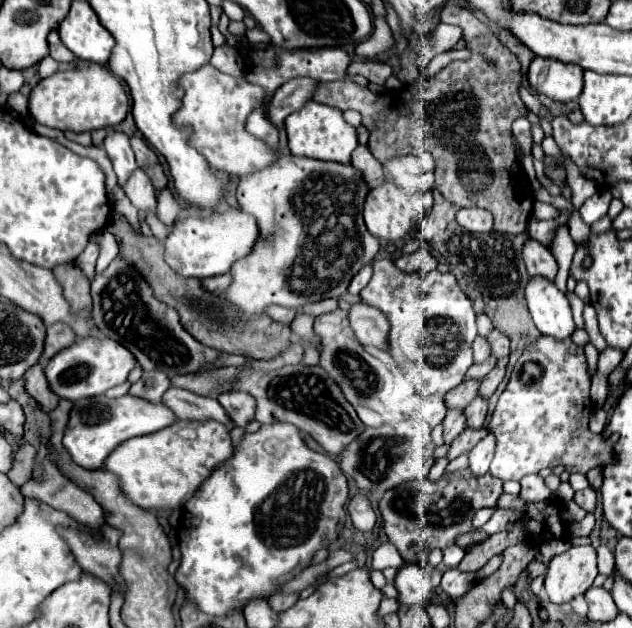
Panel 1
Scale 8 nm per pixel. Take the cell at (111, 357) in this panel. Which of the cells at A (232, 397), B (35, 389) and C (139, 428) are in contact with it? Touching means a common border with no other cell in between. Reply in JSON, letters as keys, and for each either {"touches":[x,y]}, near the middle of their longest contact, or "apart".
{"A":"apart","B":{"touches":[48,383]},"C":{"touches":[89,396]}}

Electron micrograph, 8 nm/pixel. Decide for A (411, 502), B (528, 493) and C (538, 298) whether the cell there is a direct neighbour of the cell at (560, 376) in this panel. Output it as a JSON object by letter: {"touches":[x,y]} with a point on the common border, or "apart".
{"A":{"touches":[496,476]},"B":{"touches":[528,474]},"C":{"touches":[555,339]}}

